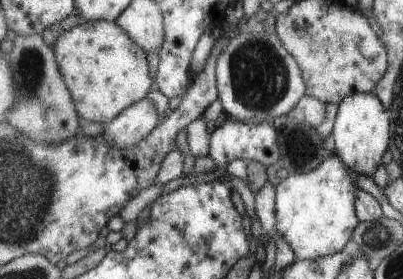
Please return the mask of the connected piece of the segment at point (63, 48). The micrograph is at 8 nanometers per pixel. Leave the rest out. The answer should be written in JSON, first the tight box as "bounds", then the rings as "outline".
{"bounds":[54,20,156,124],"outline":[[[89,20],[85,25],[67,31],[54,49],[57,64],[83,120],[107,124],[131,105],[147,98],[147,93],[156,88],[156,79],[149,75],[147,49],[143,49],[116,21]]]}

